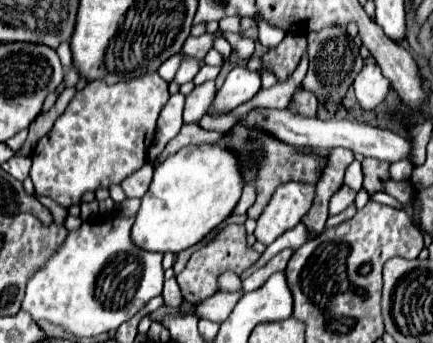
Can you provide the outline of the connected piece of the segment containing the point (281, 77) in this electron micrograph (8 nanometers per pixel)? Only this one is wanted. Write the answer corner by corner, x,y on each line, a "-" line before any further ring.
299,32
287,34
277,48
271,48
261,56
263,70
273,72
279,82
287,82
295,72
295,68
299,66
299,60
305,54
305,48
307,48
305,34
299,34

